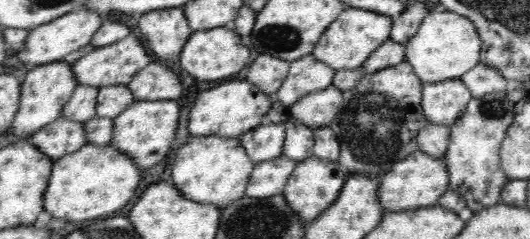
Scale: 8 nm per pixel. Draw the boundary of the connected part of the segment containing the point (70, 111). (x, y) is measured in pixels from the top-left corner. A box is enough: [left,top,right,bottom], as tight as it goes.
[61,84,98,122]

